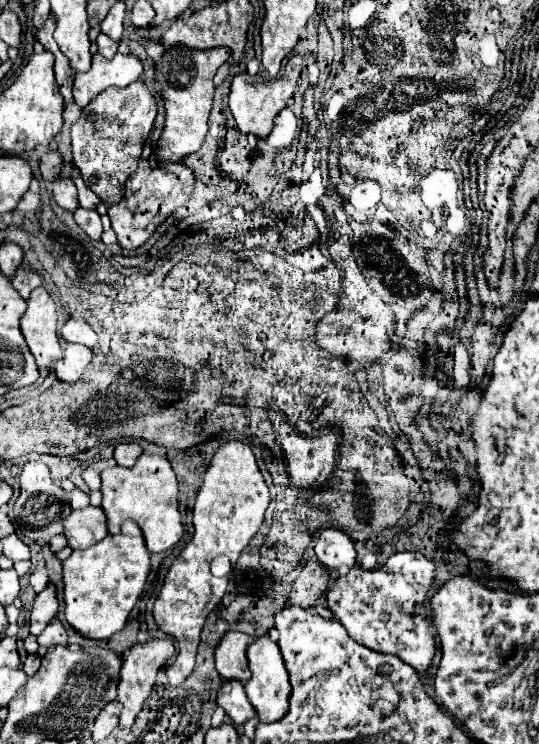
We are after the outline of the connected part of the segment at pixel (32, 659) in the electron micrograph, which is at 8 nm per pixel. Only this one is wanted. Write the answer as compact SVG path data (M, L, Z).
M29 654L29 656L25 658L25 662L23 662L23 672L25 672L27 676L33 676L33 674L39 670L39 664L41 664L39 654Z

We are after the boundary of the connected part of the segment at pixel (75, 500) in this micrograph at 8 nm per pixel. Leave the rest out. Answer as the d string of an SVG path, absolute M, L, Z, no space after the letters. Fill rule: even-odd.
M75 488L75 490L69 494L69 504L71 504L71 508L83 508L83 506L89 504L89 496L87 496L85 492L81 492L81 490Z

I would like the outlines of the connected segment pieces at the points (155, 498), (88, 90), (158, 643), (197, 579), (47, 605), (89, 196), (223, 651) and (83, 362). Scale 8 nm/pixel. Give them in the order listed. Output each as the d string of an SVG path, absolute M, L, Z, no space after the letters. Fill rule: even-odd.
M141 454L133 468L107 468L101 472L101 508L107 516L109 534L119 534L121 522L133 520L145 538L145 546L149 552L163 552L173 548L183 536L183 524L177 510L179 484L175 472L165 456Z
M95 54L91 70L75 76L73 98L81 108L85 108L103 90L111 86L125 88L131 82L135 82L141 76L141 72L143 72L141 62L133 54L125 54L125 56L117 54L113 60Z
M147 640L145 644L135 642L129 650L125 650L121 654L123 664L121 664L121 672L119 672L117 700L123 704L123 710L119 716L119 728L129 728L135 722L135 716L141 712L143 702L151 696L151 688L155 684L157 672L173 654L175 654L175 648L173 648L171 640Z
M239 440L223 442L207 464L203 484L193 504L193 538L185 544L185 548L171 564L155 598L153 618L157 626L167 632L177 644L177 656L165 670L173 686L181 684L193 672L199 634L205 618L221 602L227 588L229 576L215 578L211 572L213 558L226 556L234 568L239 554L259 530L267 506L269 488L259 472L253 450Z
M49 584L41 594L35 596L35 602L31 608L31 634L33 636L39 636L45 630L49 620L55 618L57 608L59 608L59 602L55 594L55 586Z
M73 170L71 178L73 178L73 182L75 182L77 190L79 190L79 206L87 208L87 210L95 210L101 204L101 198L85 184L85 180L81 178L81 174L77 170Z
M229 630L223 634L223 638L215 648L215 666L223 680L233 678L233 680L245 682L247 676L251 676L247 668L247 658L245 658L249 642L251 642L251 636L243 632Z
M69 344L61 360L55 362L53 372L61 382L77 382L83 370L89 366L93 352L81 344Z

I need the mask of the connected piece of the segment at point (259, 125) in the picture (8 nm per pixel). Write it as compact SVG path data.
M291 56L287 60L283 72L273 80L261 80L259 74L253 78L247 72L235 74L233 82L231 82L231 92L229 92L229 110L237 122L237 128L243 134L255 134L257 138L269 136L269 132L273 128L273 118L279 110L283 110L287 106L287 100L293 96L299 74L301 74L301 58L299 56Z

